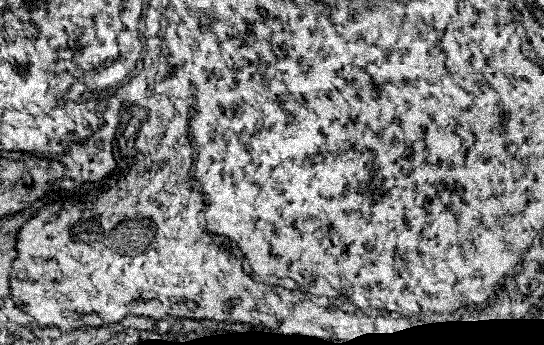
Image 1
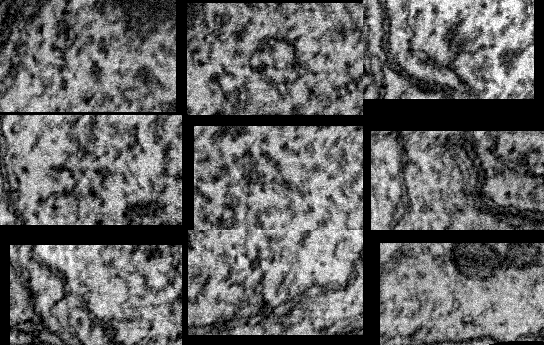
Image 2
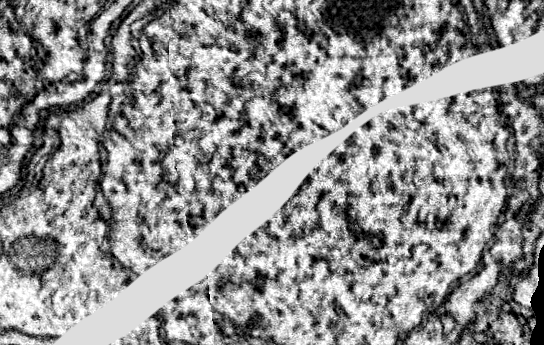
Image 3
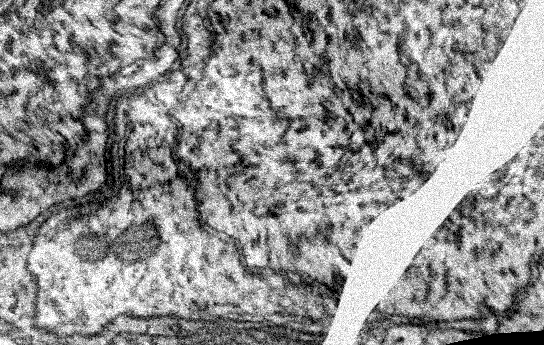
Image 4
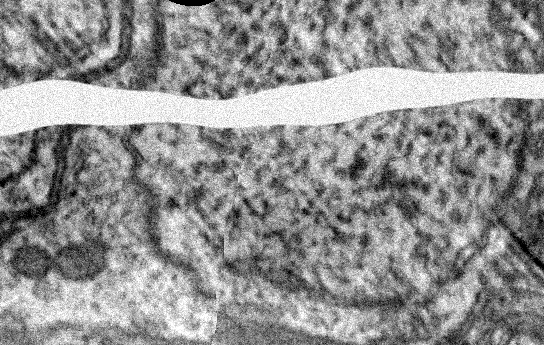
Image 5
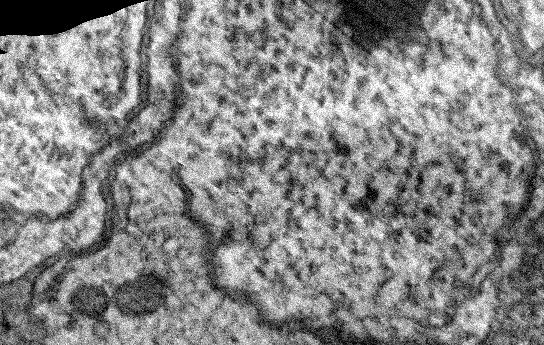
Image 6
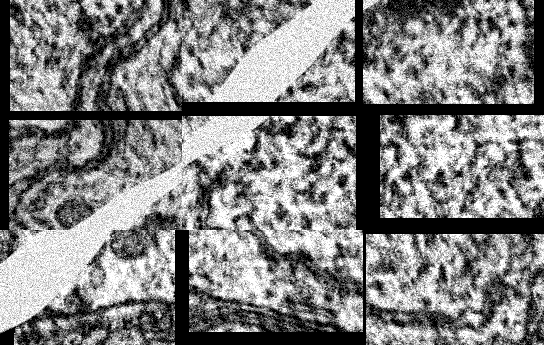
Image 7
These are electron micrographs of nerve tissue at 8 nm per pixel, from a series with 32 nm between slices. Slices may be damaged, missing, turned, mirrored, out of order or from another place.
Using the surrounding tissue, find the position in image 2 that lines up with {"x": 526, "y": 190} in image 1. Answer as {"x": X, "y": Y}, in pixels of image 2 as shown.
{"x": 65, "y": 218}

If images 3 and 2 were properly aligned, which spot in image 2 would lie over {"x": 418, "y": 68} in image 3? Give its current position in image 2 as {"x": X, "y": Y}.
{"x": 84, "y": 61}

